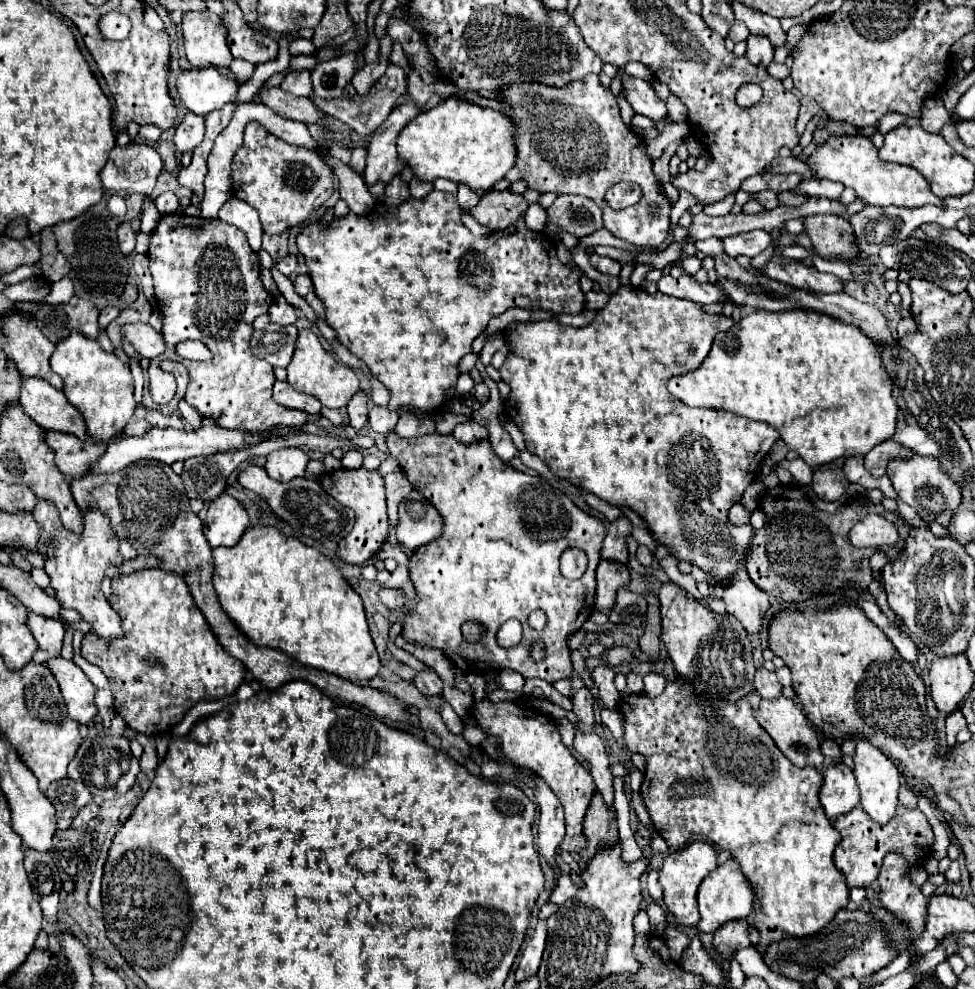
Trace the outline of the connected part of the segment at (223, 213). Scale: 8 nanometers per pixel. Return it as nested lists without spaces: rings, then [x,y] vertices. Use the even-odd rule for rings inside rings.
[[[230,196],[220,208],[218,220],[240,228],[248,236],[248,244],[254,252],[262,248],[262,224],[258,212],[252,206],[244,204],[244,200],[236,200],[236,196]]]

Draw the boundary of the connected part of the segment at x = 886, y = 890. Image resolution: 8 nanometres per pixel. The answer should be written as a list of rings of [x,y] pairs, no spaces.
[[[890,852],[884,856],[884,864],[880,870],[880,900],[886,910],[890,910],[896,918],[908,924],[910,940],[908,944],[914,942],[916,936],[924,930],[924,920],[926,920],[926,906],[928,898],[920,892],[916,884],[910,880],[910,864],[906,862],[904,856]]]

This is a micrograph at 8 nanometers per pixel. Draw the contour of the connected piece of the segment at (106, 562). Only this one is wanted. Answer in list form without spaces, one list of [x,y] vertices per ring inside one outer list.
[[[38,500],[34,508],[34,520],[40,524],[40,540],[36,552],[46,556],[44,570],[50,576],[50,586],[56,590],[56,600],[62,608],[72,608],[80,612],[82,620],[90,624],[90,632],[94,632],[102,640],[116,640],[124,638],[120,616],[114,612],[114,608],[104,598],[100,584],[104,580],[104,572],[110,566],[116,566],[122,562],[122,556],[118,552],[118,536],[110,528],[110,520],[96,510],[90,510],[84,514],[84,532],[76,536],[74,532],[66,530],[60,524],[58,510],[50,500]]]

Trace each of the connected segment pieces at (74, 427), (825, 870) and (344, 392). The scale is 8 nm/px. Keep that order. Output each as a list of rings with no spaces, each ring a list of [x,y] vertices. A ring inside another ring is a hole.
[[[36,376],[20,378],[20,406],[40,428],[68,432],[80,440],[88,440],[88,436],[84,436],[84,420],[80,420],[80,414],[76,414],[72,404],[68,404],[64,392]]]
[[[674,680],[668,682],[666,690],[656,698],[636,694],[624,698],[620,704],[620,712],[626,718],[626,748],[646,758],[640,796],[648,808],[654,828],[672,850],[682,850],[694,838],[700,838],[720,850],[728,850],[740,864],[742,874],[756,894],[754,926],[760,932],[760,942],[754,948],[760,956],[764,956],[772,942],[820,932],[842,908],[848,906],[844,874],[832,862],[840,834],[824,816],[824,808],[818,800],[822,772],[810,766],[794,766],[776,748],[768,732],[756,722],[746,700],[736,704],[716,700],[714,704],[704,704],[704,708],[700,708],[704,698],[692,700],[692,696],[686,694],[688,688],[684,688],[684,680]]]
[[[302,330],[298,340],[296,340],[296,350],[294,350],[294,358],[286,368],[288,372],[288,384],[304,394],[316,396],[322,406],[326,408],[342,408],[348,406],[348,402],[352,400],[352,396],[360,390],[360,382],[358,376],[352,368],[340,364],[332,354],[328,354],[318,336],[312,330]]]

